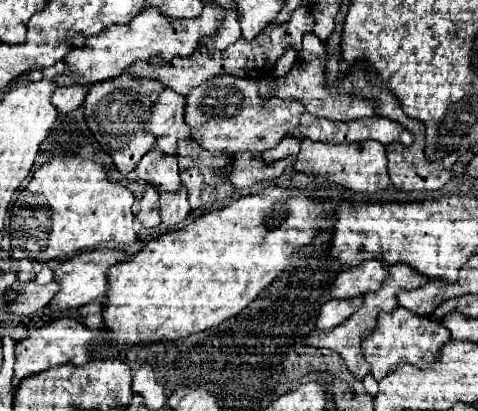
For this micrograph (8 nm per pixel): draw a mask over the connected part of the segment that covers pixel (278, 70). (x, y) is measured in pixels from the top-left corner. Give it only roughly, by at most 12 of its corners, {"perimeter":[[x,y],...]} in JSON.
{"perimeter":[[292,50],[274,66],[274,76],[286,76],[292,68],[296,54]]}

